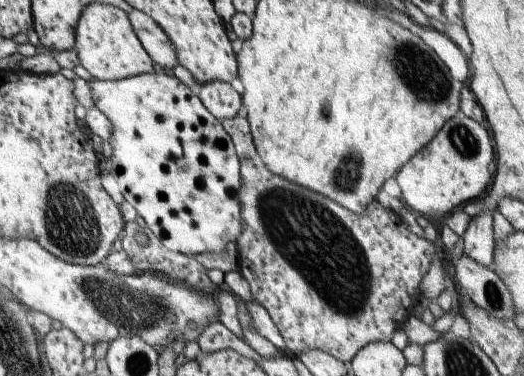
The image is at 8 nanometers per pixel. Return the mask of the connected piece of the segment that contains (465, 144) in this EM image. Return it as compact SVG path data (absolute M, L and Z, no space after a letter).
M459 111L398 172L395 178L401 189L400 199L428 219L448 215L464 203L482 199L481 194L492 181L490 164L494 161L494 146L486 127Z

